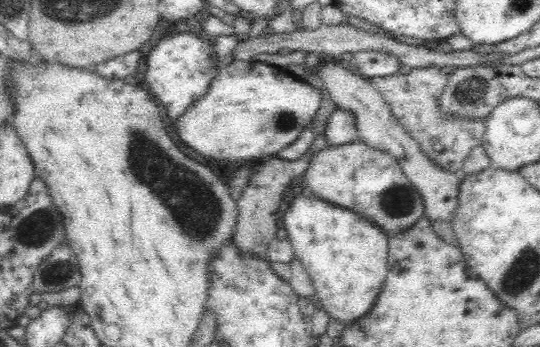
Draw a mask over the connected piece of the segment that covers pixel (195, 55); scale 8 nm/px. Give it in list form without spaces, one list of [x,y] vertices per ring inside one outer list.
[[[188,32],[163,37],[157,45],[147,47],[151,51],[147,53],[145,84],[157,101],[167,109],[169,119],[177,120],[193,101],[201,99],[207,93],[211,79],[218,72],[215,68],[218,61],[211,58],[215,53],[212,43],[213,40],[208,41],[202,35]]]

